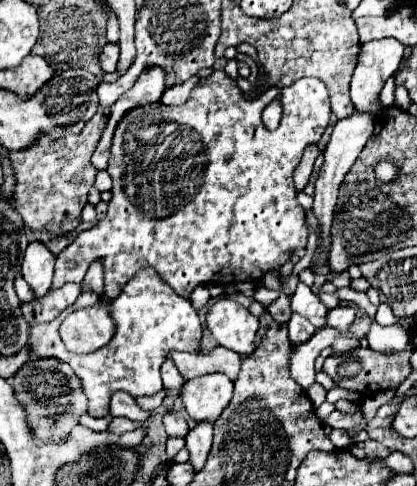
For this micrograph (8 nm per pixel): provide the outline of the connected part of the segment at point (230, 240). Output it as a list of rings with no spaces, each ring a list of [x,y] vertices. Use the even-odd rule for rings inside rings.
[[[222,70],[218,72],[212,72],[208,78],[202,78],[198,82],[198,86],[192,90],[190,98],[186,104],[182,106],[164,106],[160,102],[156,104],[150,104],[150,106],[140,106],[140,108],[134,108],[132,112],[128,112],[122,122],[118,124],[116,132],[114,132],[114,140],[112,140],[112,150],[110,150],[110,162],[108,162],[108,172],[112,176],[112,200],[108,202],[108,212],[106,212],[106,218],[96,222],[96,226],[92,226],[90,230],[84,230],[80,232],[56,258],[56,272],[54,272],[54,282],[52,282],[52,288],[60,288],[64,286],[66,282],[82,282],[84,274],[88,272],[90,264],[94,260],[100,260],[102,266],[104,266],[104,292],[102,292],[102,300],[104,302],[98,302],[94,308],[84,308],[80,312],[72,312],[70,318],[64,320],[64,324],[60,326],[60,336],[66,344],[66,348],[70,352],[76,352],[76,354],[90,354],[102,346],[106,346],[106,342],[110,342],[110,338],[114,336],[114,330],[116,330],[116,324],[114,320],[110,318],[110,310],[106,310],[106,302],[118,298],[118,294],[122,292],[126,280],[130,280],[140,268],[144,266],[154,266],[162,280],[166,280],[178,296],[182,298],[190,298],[192,290],[200,284],[240,284],[240,282],[246,282],[246,280],[260,280],[268,270],[276,268],[276,266],[282,266],[288,258],[290,258],[290,252],[294,248],[304,248],[306,246],[306,238],[308,238],[308,226],[306,226],[306,212],[304,208],[298,204],[296,200],[296,188],[294,188],[294,180],[292,180],[292,174],[296,170],[296,166],[300,164],[302,160],[302,152],[306,146],[310,144],[316,144],[328,122],[330,122],[330,114],[332,114],[332,108],[330,108],[330,96],[328,96],[328,90],[326,86],[318,80],[318,78],[302,78],[298,82],[294,82],[292,86],[288,88],[268,88],[262,96],[254,98],[254,100],[244,100],[242,98],[242,90],[236,86],[236,82],[226,76]],[[280,98],[284,110],[282,110],[282,120],[280,120],[280,126],[270,132],[264,124],[262,124],[262,110],[272,102]]]

